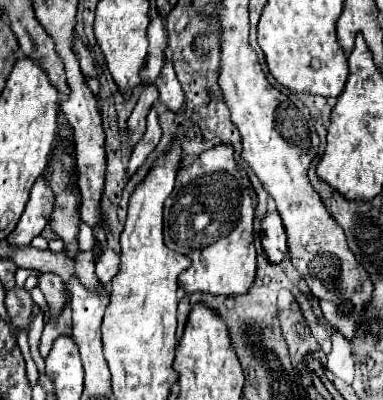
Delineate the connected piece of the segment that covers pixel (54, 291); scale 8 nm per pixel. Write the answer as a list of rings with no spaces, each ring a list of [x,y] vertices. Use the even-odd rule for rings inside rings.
[[[41,273],[37,279],[39,279],[39,289],[43,291],[49,303],[49,311],[55,317],[65,305],[65,283],[53,273]]]

